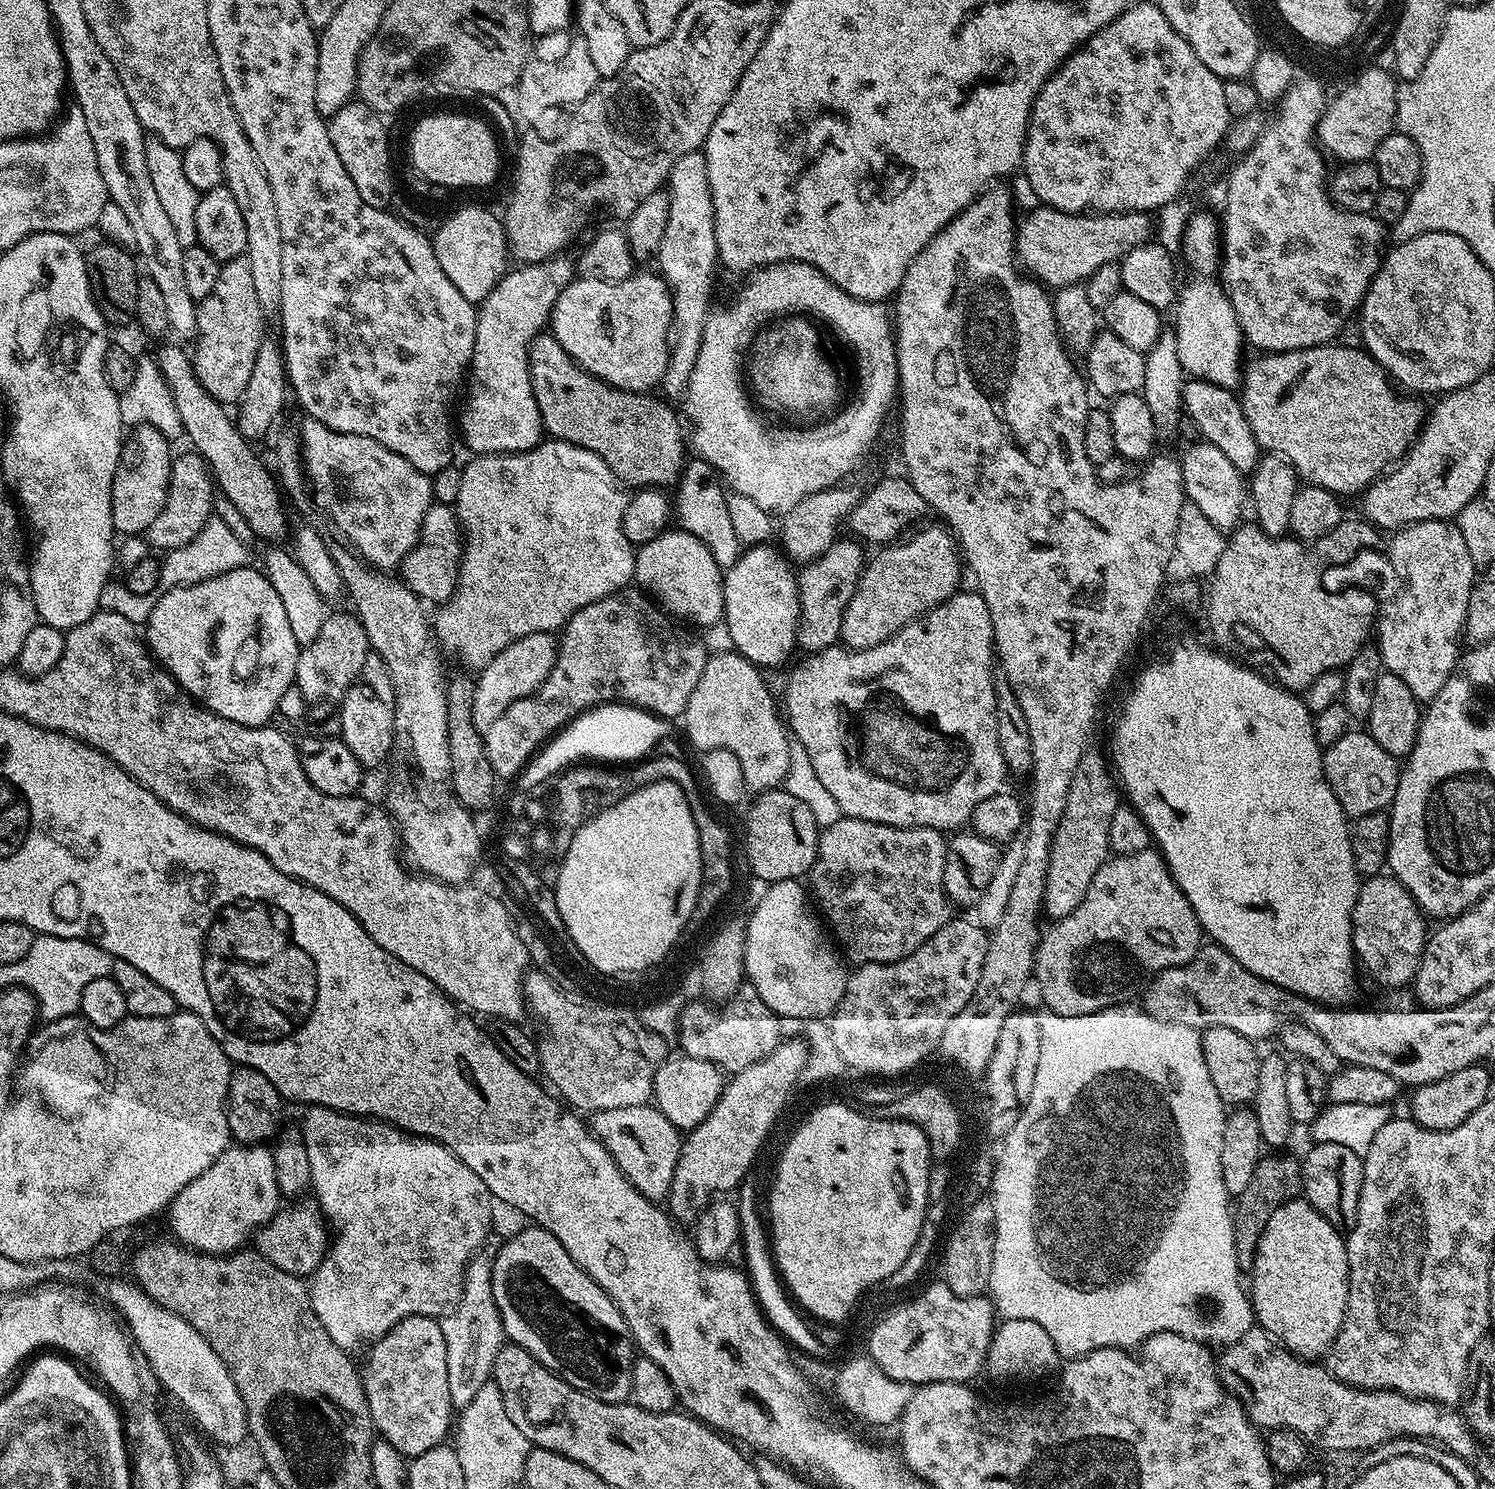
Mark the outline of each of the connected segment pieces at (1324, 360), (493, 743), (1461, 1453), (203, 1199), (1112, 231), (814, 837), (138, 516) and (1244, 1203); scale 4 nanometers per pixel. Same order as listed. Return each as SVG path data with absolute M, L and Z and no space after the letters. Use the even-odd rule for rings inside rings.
M1340 343L1319 344L1313 348L1299 348L1293 352L1274 352L1271 354L1257 355L1257 360L1249 368L1247 365L1243 369L1242 389L1244 388L1244 392L1241 391L1239 393L1240 405L1246 414L1246 422L1250 422L1250 430L1254 434L1256 441L1259 442L1261 449L1268 454L1276 453L1285 456L1294 465L1297 477L1304 484L1322 486L1326 490L1337 494L1345 494L1344 492L1356 492L1356 494L1360 494L1363 493L1369 484L1373 484L1374 481L1380 479L1385 469L1395 465L1403 457L1404 453L1412 447L1412 441L1415 440L1416 435L1424 427L1426 408L1423 408L1416 401L1419 399L1413 398L1408 394L1401 394L1397 391L1390 383L1388 373L1380 367L1379 362L1370 353L1364 351L1363 347L1356 346L1356 348L1347 348L1346 345Z
M621 590L598 602L590 602L590 606L582 606L578 614L569 618L559 633L556 661L546 682L542 682L534 694L518 698L514 706L506 706L506 710L494 718L490 730L483 732L486 758L496 778L502 781L518 777L541 747L565 725L602 704L642 708L661 718L683 717L686 702L690 702L690 694L694 694L694 686L698 686L698 678L702 678L702 670L706 670L710 651L699 635L687 632L692 630L657 607L643 591L632 591Z
M1254 1326L1238 1338L1238 1342L1227 1345L1219 1353L1216 1360L1216 1378L1225 1392L1236 1397L1236 1401L1244 1408L1249 1420L1260 1430L1289 1428L1313 1449L1325 1448L1328 1452L1352 1452L1359 1454L1367 1448L1377 1448L1386 1440L1411 1438L1435 1442L1445 1452L1458 1454L1458 1458L1471 1461L1476 1452L1478 1441L1472 1435L1470 1426L1466 1426L1464 1417L1459 1411L1443 1404L1435 1404L1432 1400L1416 1400L1413 1396L1403 1396L1393 1392L1391 1388L1353 1388L1343 1384L1337 1376L1333 1376L1323 1363L1301 1360L1299 1356L1289 1352L1280 1341L1275 1340L1264 1328Z
M264 1144L230 1146L198 1178L190 1181L166 1209L168 1228L175 1239L185 1248L195 1248L197 1252L208 1252L212 1256L222 1256L245 1247L250 1237L264 1227L282 1207L282 1197L278 1190L278 1174L274 1174L274 1158L271 1147Z
M1036 206L1036 209L1029 214L1028 217L1019 221L1016 229L1016 260L1019 267L1026 270L1027 275L1033 280L1040 281L1045 289L1055 290L1057 288L1068 288L1071 284L1080 284L1087 280L1090 274L1094 274L1094 270L1098 270L1098 266L1103 264L1114 264L1124 259L1124 255L1130 250L1134 250L1134 246L1142 246L1149 243L1154 236L1154 224L1150 219L1149 213L1146 212L1106 212L1103 214L1081 214L1079 212L1063 212L1057 208L1049 208L1047 206Z
M783 787L759 793L753 800L744 824L744 852L753 874L768 884L807 877L816 861L822 831L809 807Z
M137 424L127 433L124 448L112 483L112 527L124 536L147 533L150 522L158 518L158 510L168 497L168 483L174 452L168 449L169 437L152 424Z
M1268 1154L1260 1159L1254 1170L1254 1178L1250 1178L1250 1186L1240 1195L1234 1204L1234 1227L1236 1230L1236 1257L1242 1270L1251 1269L1252 1259L1258 1250L1258 1238L1262 1230L1266 1230L1266 1222L1270 1222L1270 1214L1278 1210L1288 1200L1297 1199L1301 1195L1301 1161L1291 1160L1284 1154Z

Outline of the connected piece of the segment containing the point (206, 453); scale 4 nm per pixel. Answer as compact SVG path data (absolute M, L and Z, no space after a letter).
M164 344L154 355L154 363L160 370L160 375L168 383L172 391L174 406L178 406L178 414L182 418L183 435L193 449L199 452L207 463L212 479L218 487L219 493L230 500L237 507L239 513L246 518L250 529L261 541L280 542L284 536L284 514L278 496L275 481L270 476L262 461L256 457L251 443L245 440L235 419L230 415L225 405L219 404L213 396L198 382L196 372L192 368L189 353L179 348L181 345Z

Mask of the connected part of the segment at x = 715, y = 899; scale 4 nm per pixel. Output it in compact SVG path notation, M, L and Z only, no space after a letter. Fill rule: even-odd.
M652 754L647 758L635 761L632 766L636 772L632 772L632 776L636 776L636 780L640 780L642 786L653 784L659 780L669 780L678 785L686 794L686 802L690 806L690 814L694 814L694 826L698 830L698 842L700 843L700 889L692 911L691 923L693 925L700 924L723 902L724 895L732 888L732 840L728 837L727 830L712 817L711 810L704 805L705 793L698 780L698 785L696 785L696 780L692 777L687 762L679 760L676 756L656 755Z

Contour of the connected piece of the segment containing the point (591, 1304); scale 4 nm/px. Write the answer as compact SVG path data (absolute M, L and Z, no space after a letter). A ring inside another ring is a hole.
M539 1226L527 1227L514 1233L494 1252L492 1261L492 1297L502 1318L505 1337L522 1346L538 1363L561 1376L570 1386L602 1402L625 1403L632 1395L634 1341L618 1306L604 1293L602 1286L566 1254L554 1234Z

